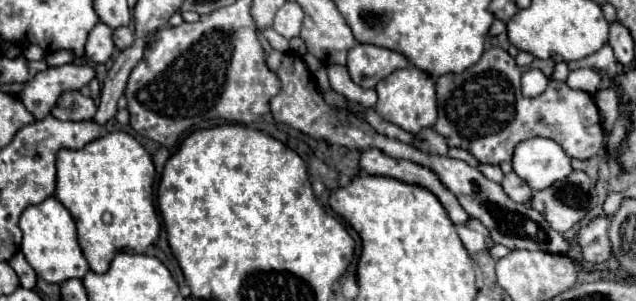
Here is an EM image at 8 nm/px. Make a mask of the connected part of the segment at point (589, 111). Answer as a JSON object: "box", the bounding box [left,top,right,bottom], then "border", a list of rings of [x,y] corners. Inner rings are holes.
{"box":[435,47,607,165],"border":[[[489,47],[481,59],[463,73],[441,75],[437,79],[439,119],[435,131],[445,137],[449,147],[461,147],[479,163],[489,165],[511,163],[513,149],[533,137],[557,141],[573,159],[603,155],[607,135],[601,127],[593,97],[585,91],[569,89],[567,83],[555,79],[549,79],[547,89],[539,97],[525,97],[521,93],[521,75],[529,69],[539,69],[551,77],[553,61],[535,59],[529,67],[519,67],[505,49]]]}

